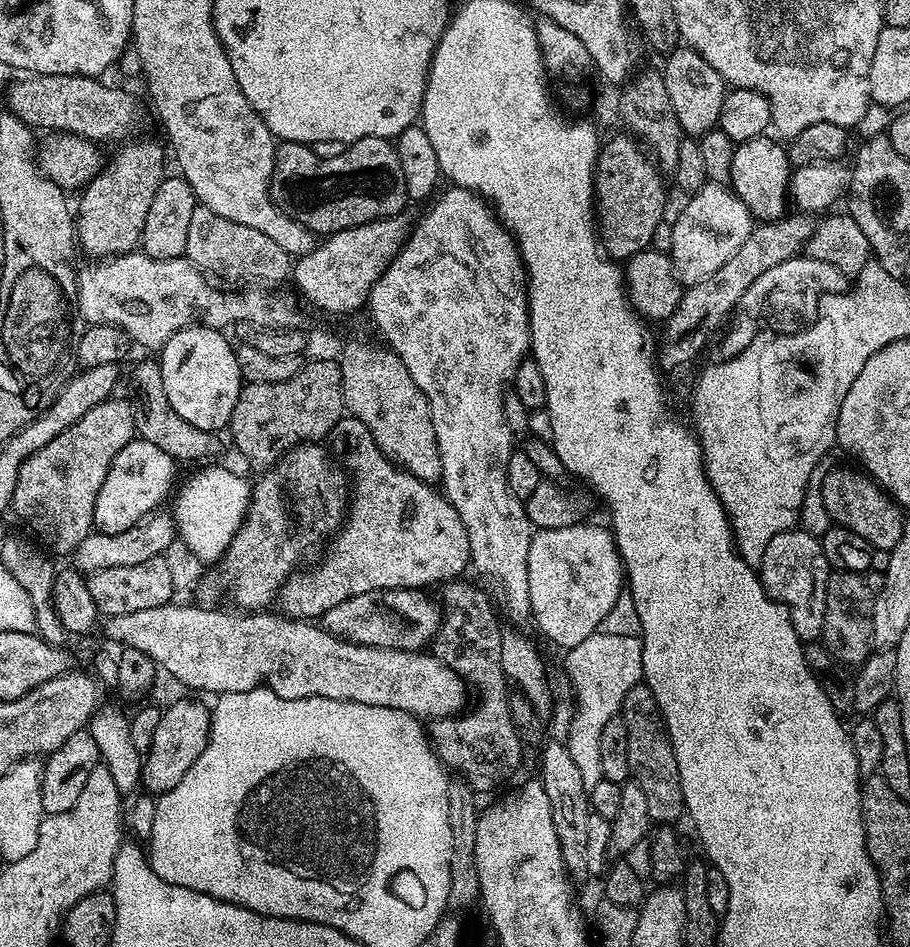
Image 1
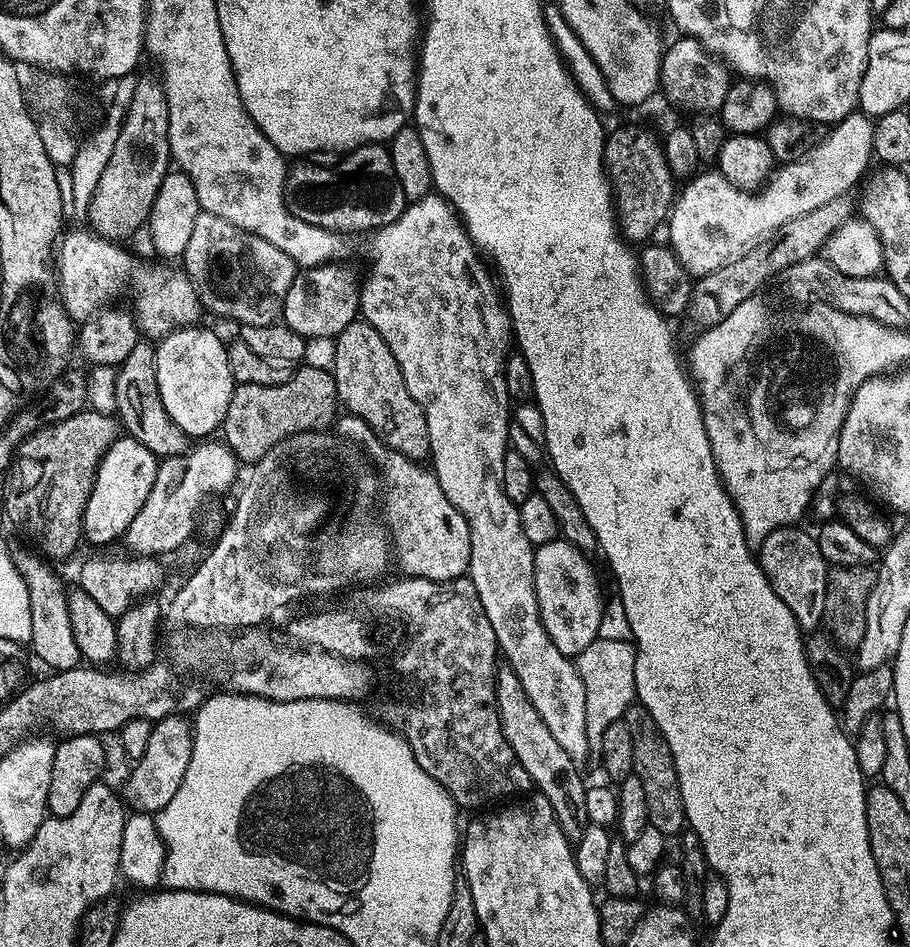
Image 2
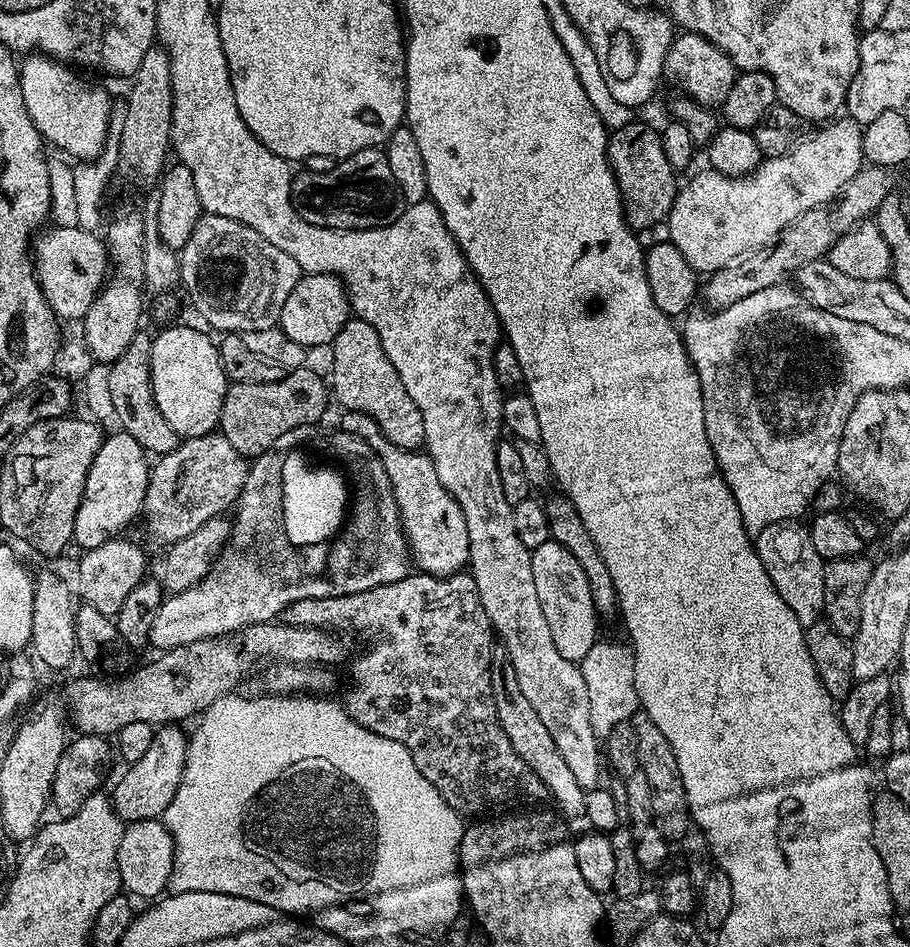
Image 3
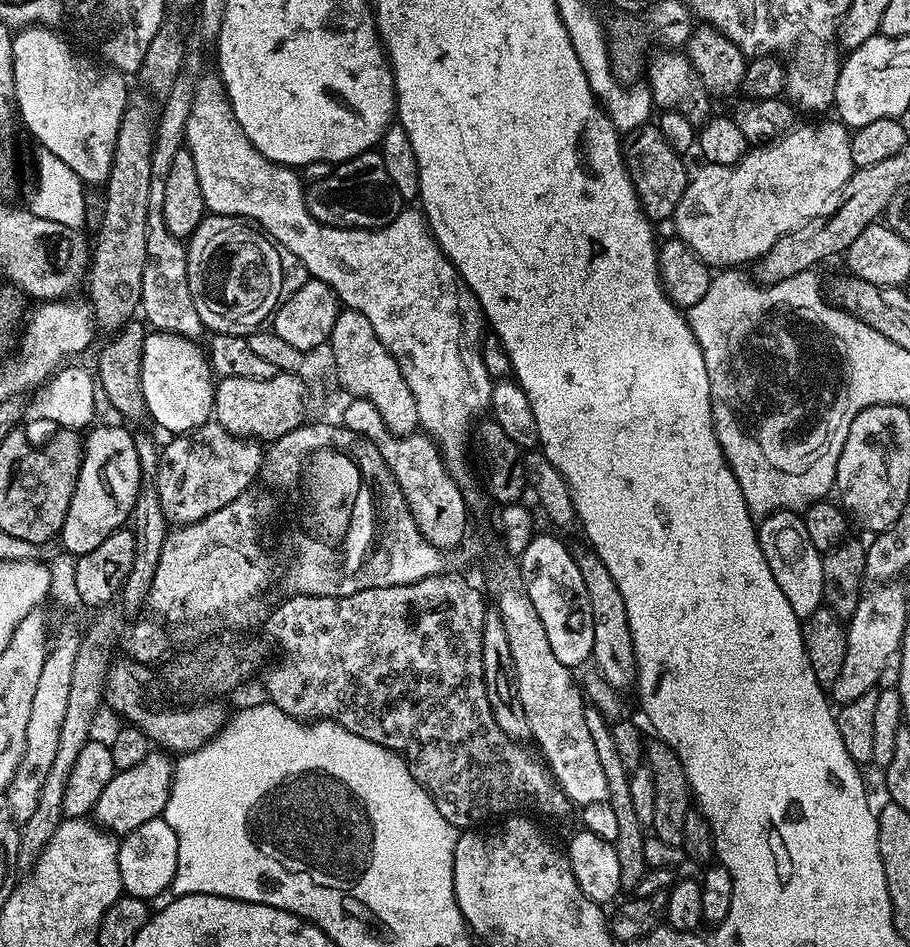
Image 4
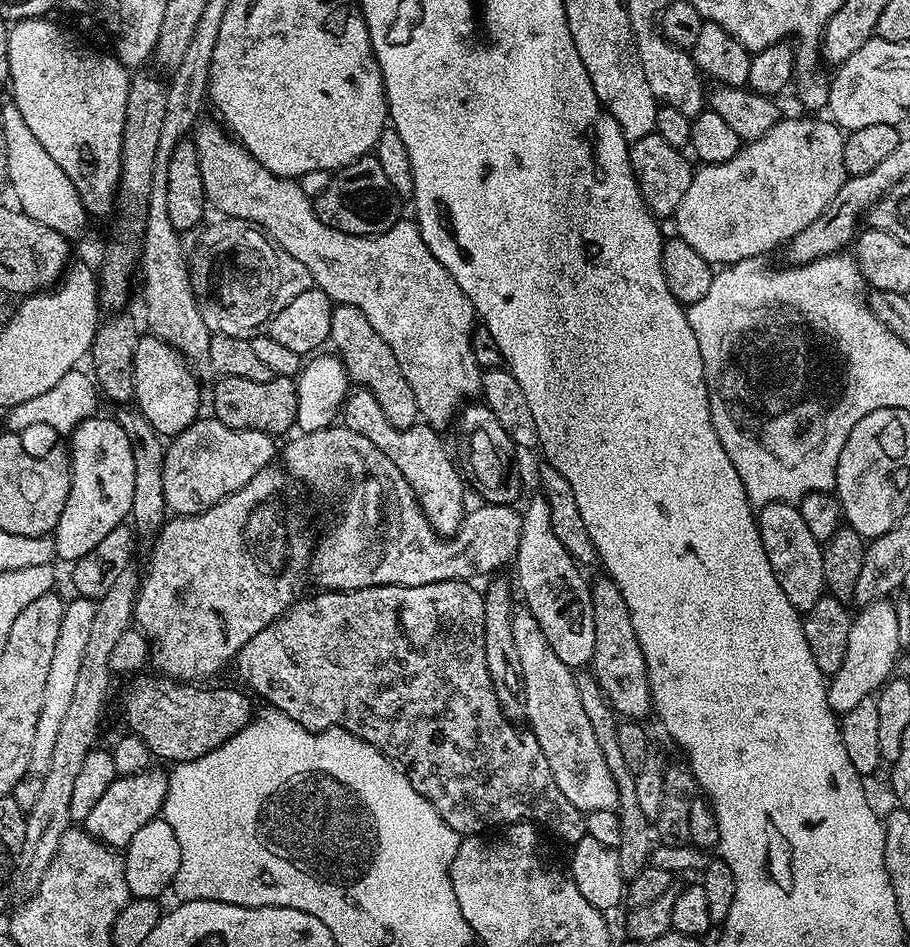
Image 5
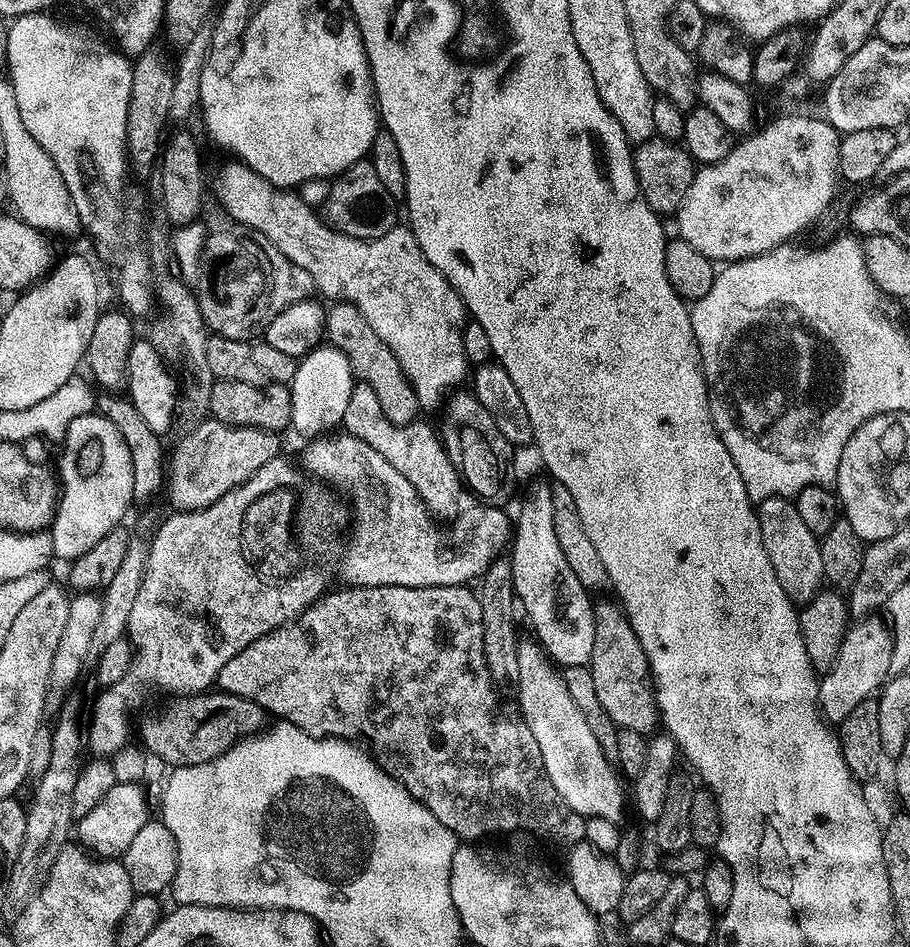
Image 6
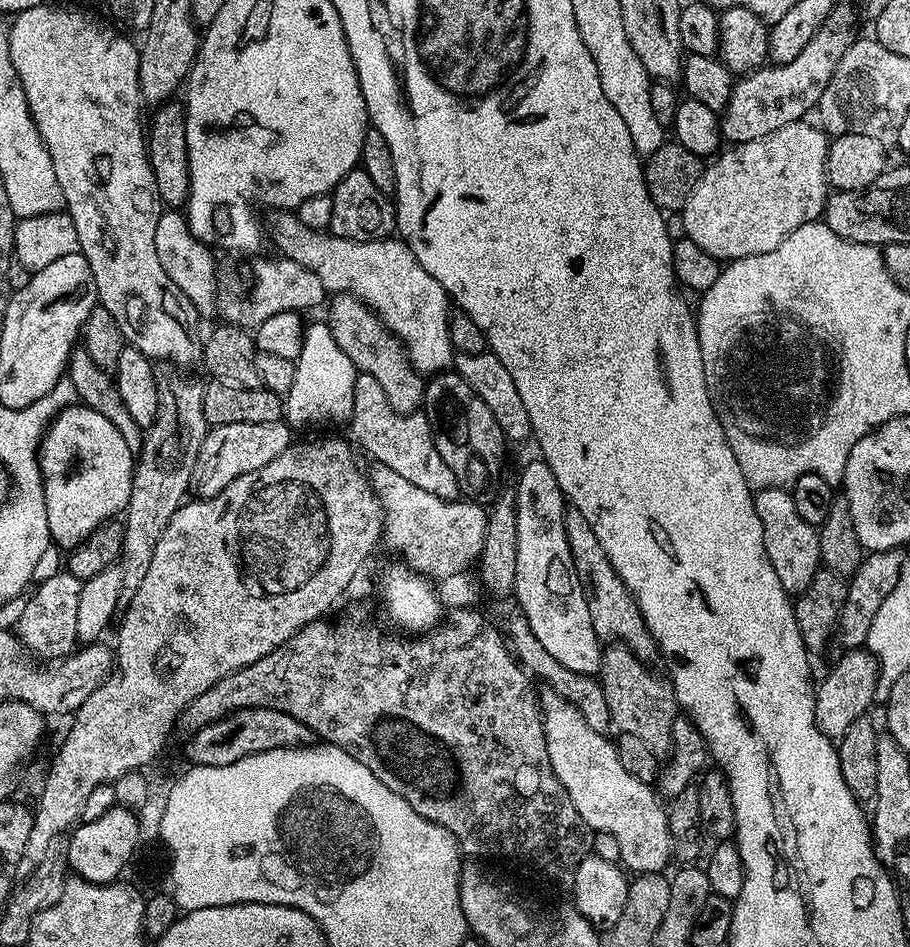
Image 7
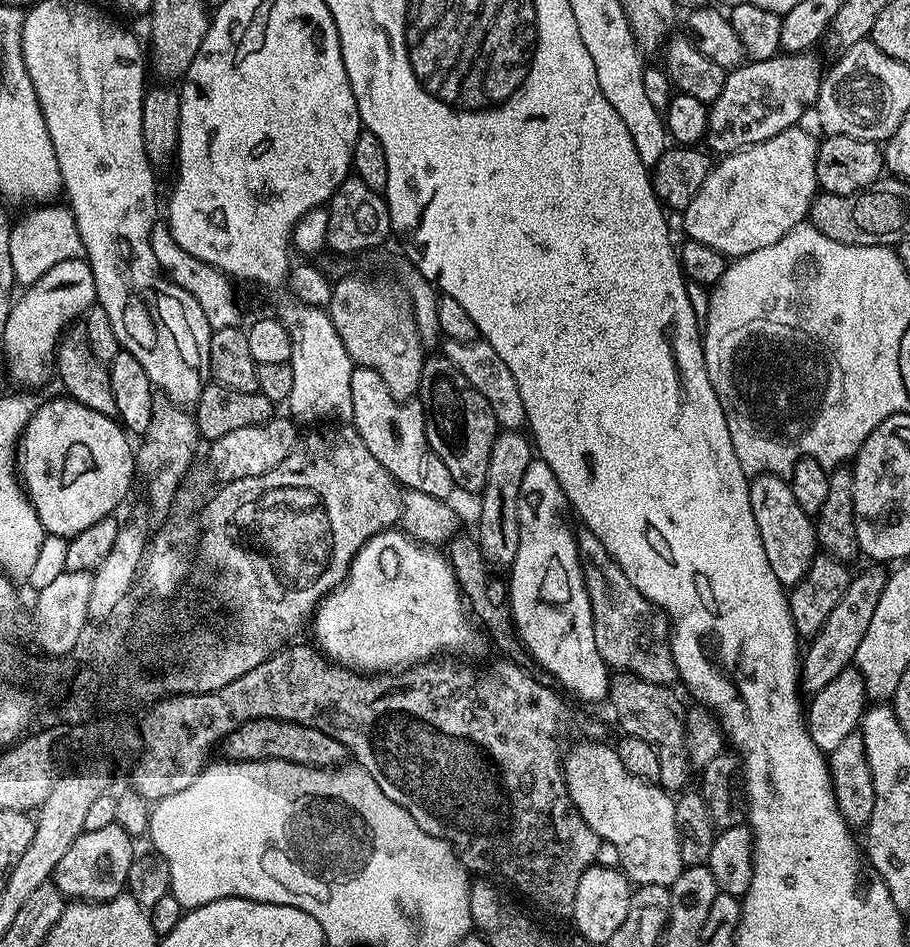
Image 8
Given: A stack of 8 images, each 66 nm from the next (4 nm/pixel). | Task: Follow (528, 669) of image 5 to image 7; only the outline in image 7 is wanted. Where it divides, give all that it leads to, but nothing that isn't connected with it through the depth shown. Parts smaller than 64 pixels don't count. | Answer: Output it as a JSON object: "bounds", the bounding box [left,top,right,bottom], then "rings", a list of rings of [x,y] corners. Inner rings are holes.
{"bounds":[538,686,674,873],"rings":[[[549,686],[543,691],[544,693],[541,696],[539,693],[538,696],[538,711],[542,717],[542,735],[546,738],[548,761],[558,782],[562,782],[570,802],[574,802],[574,810],[578,810],[582,822],[586,822],[593,833],[602,832],[615,837],[621,850],[619,863],[629,873],[663,873],[668,859],[674,856],[674,841],[668,832],[668,814],[657,789],[652,784],[644,784],[634,778],[634,774],[629,774],[622,767],[622,762],[618,762],[615,743],[605,733],[596,732],[594,726],[590,726],[590,722],[582,718],[579,710],[566,702],[566,698],[562,698]]]}

